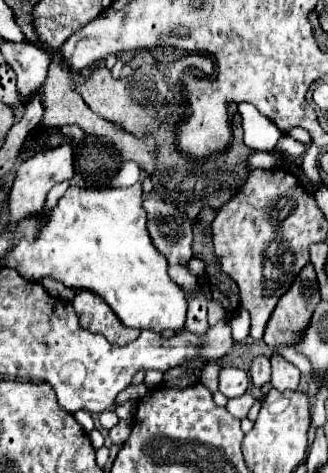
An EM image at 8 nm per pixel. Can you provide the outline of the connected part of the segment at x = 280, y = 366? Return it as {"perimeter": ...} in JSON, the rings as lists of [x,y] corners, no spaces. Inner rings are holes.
{"perimeter":[[[272,355],[272,385],[278,391],[286,391],[286,389],[296,389],[298,381],[300,381],[300,371],[296,365],[292,365],[290,361],[286,361],[280,355]]]}

